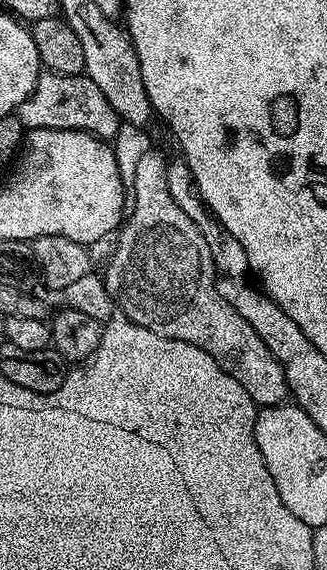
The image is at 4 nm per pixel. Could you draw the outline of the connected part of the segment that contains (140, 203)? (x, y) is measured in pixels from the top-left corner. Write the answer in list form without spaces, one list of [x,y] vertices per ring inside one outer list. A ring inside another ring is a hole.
[[[147,150],[145,157],[139,161],[137,184],[133,191],[135,207],[132,210],[130,207],[118,231],[119,243],[111,254],[111,263],[107,266],[107,274],[105,273],[107,290],[115,299],[116,307],[129,320],[149,328],[162,338],[185,340],[209,352],[209,356],[217,360],[220,368],[229,376],[233,376],[233,380],[237,380],[237,384],[241,384],[245,392],[249,392],[256,407],[278,406],[289,394],[283,365],[274,358],[273,352],[266,347],[265,341],[261,340],[249,323],[218,294],[213,256],[210,255],[209,246],[205,244],[197,225],[185,216],[185,212],[174,203],[173,196],[169,194],[169,185],[166,184],[168,159],[162,158],[157,150]]]

